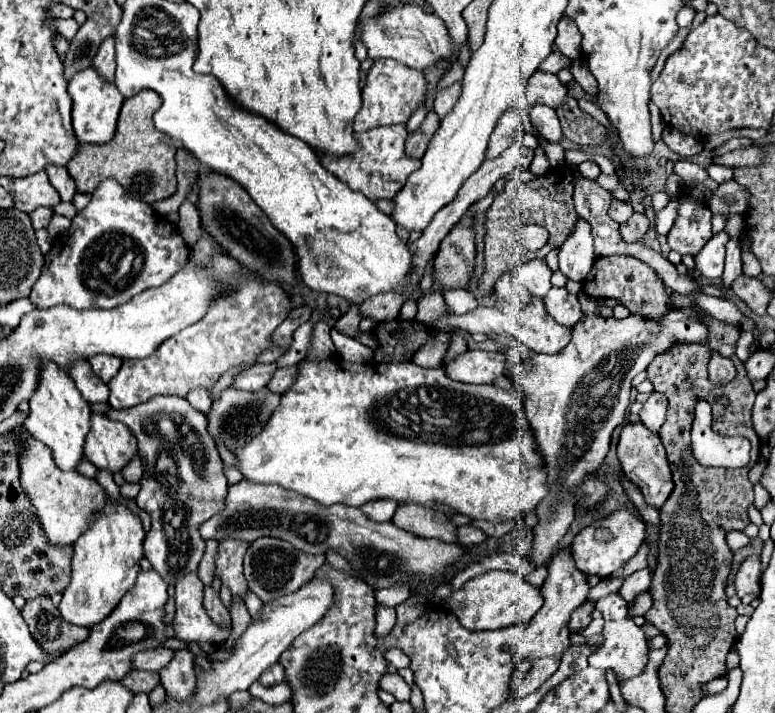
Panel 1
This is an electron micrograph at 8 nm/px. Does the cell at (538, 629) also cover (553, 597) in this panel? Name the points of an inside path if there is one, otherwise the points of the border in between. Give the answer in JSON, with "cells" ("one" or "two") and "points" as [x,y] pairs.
{"cells":"one","points":[[553,615]]}

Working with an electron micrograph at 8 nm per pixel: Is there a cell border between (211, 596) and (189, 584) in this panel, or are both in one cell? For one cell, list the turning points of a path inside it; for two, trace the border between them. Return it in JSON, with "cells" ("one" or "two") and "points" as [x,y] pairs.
{"cells":"two","points":[[204,588],[203,604],[206,608],[206,613],[208,613],[208,615],[216,623],[222,624],[223,626],[228,626],[229,624],[231,624]]}

